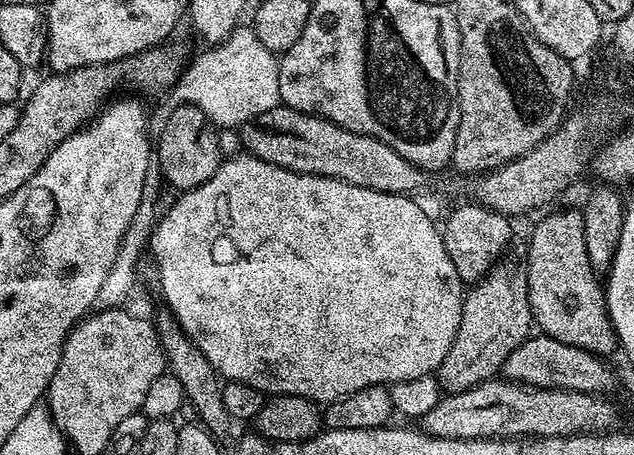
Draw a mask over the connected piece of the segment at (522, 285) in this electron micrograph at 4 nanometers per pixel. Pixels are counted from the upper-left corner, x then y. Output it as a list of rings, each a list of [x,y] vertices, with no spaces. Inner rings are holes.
[[[505,251],[496,265],[465,291],[458,334],[434,373],[445,393],[470,390],[493,379],[503,369],[506,358],[510,358],[510,354],[518,350],[533,331],[525,253],[512,251]]]

